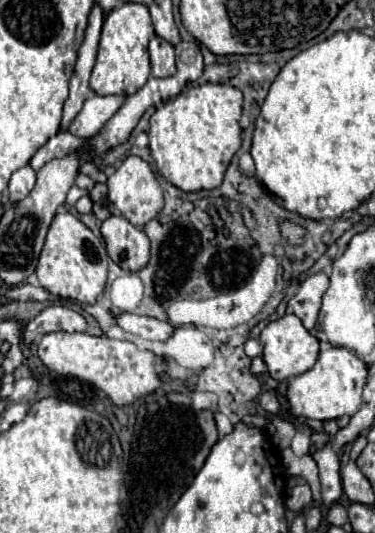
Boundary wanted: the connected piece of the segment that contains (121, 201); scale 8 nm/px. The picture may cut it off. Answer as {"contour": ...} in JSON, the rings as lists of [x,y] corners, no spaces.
{"contour":[[[129,155],[117,167],[117,171],[109,177],[107,187],[109,187],[107,207],[109,207],[111,215],[121,215],[129,223],[133,223],[135,227],[143,227],[145,223],[149,223],[163,209],[163,189],[161,189],[157,177],[153,175],[151,167],[141,157]]]}

